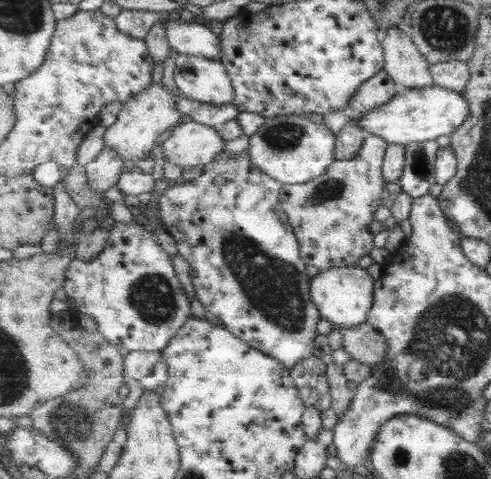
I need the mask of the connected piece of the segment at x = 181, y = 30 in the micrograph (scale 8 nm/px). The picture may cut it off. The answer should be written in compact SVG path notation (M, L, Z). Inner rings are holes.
M167 20L167 39L170 46L178 53L204 56L221 60L223 41L221 35L215 34L211 28L199 20L190 22Z

